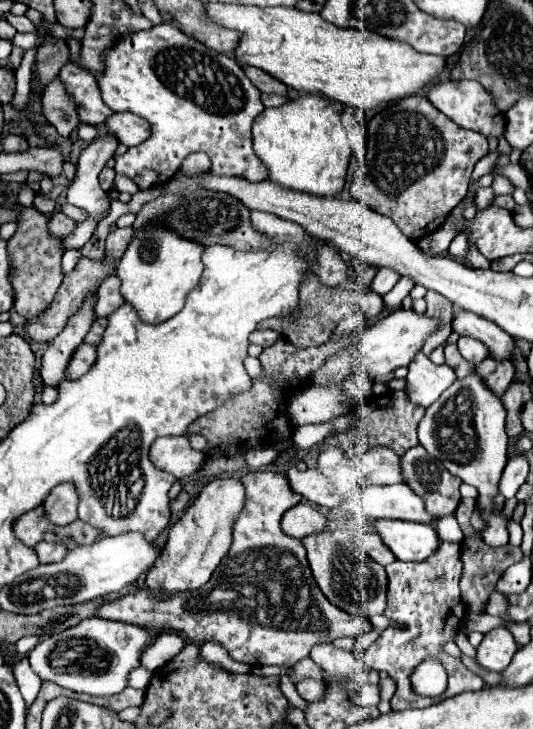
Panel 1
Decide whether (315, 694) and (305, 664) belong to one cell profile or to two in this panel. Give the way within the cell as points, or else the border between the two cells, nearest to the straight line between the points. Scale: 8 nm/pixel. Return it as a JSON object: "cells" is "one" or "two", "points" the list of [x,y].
{"cells":"two","points":[[296,682],[300,682],[306,679],[323,681]]}

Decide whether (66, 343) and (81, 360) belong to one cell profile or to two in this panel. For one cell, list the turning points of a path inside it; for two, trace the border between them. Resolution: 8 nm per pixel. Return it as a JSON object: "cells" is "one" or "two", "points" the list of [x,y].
{"cells":"two","points":[[68,379],[67,364],[69,364],[71,356],[76,352],[76,349],[78,349],[78,347],[83,343]]}

